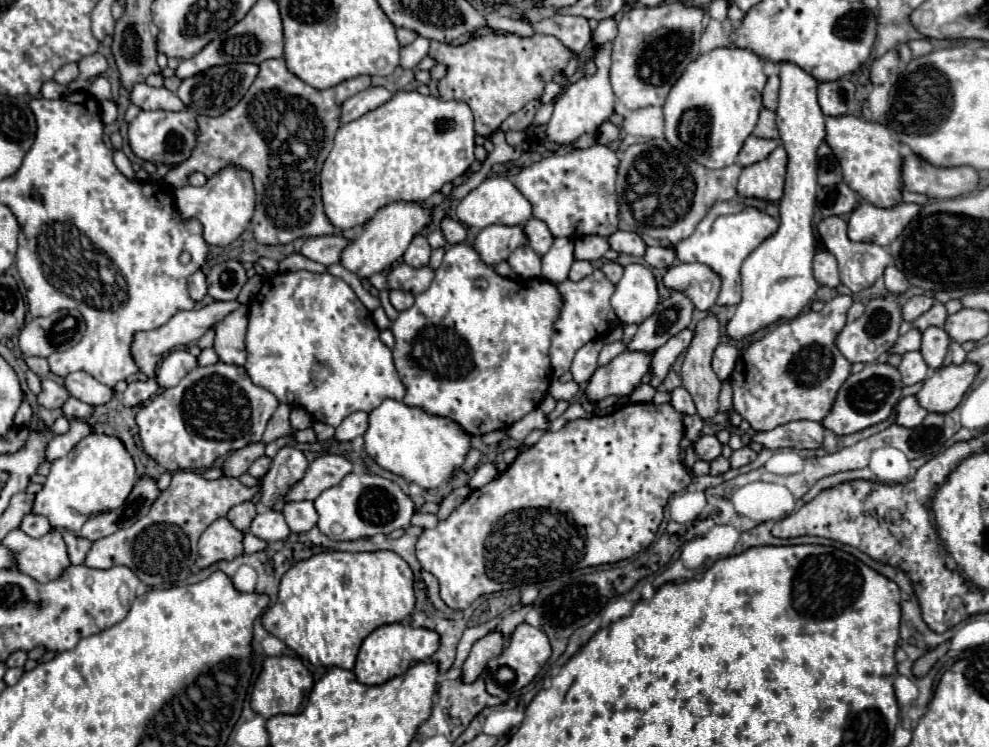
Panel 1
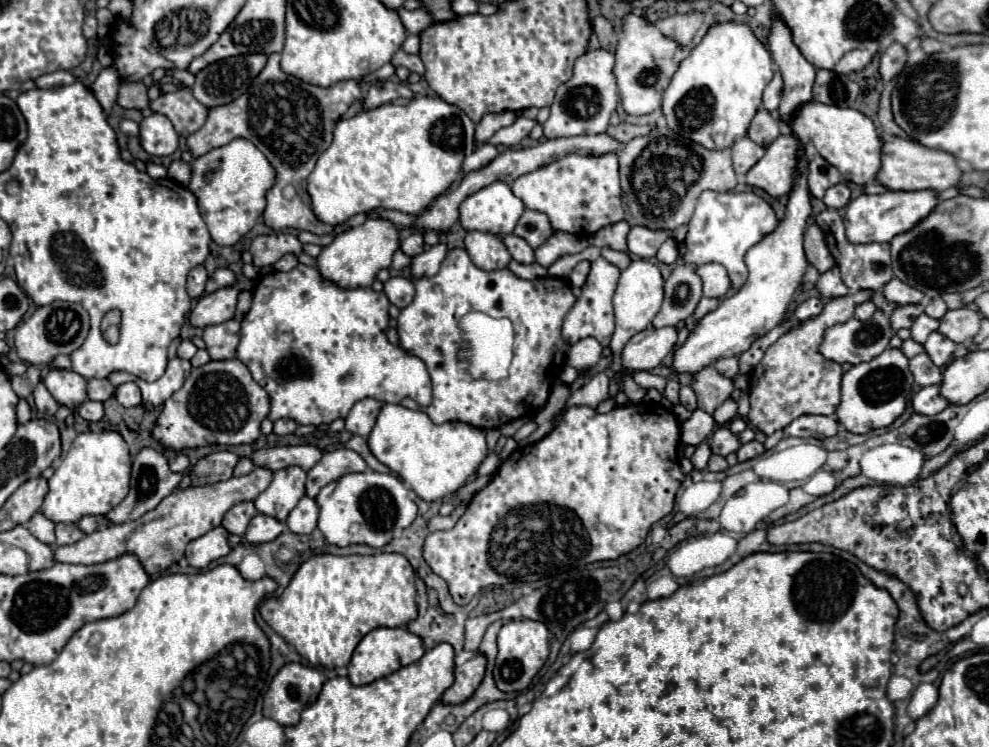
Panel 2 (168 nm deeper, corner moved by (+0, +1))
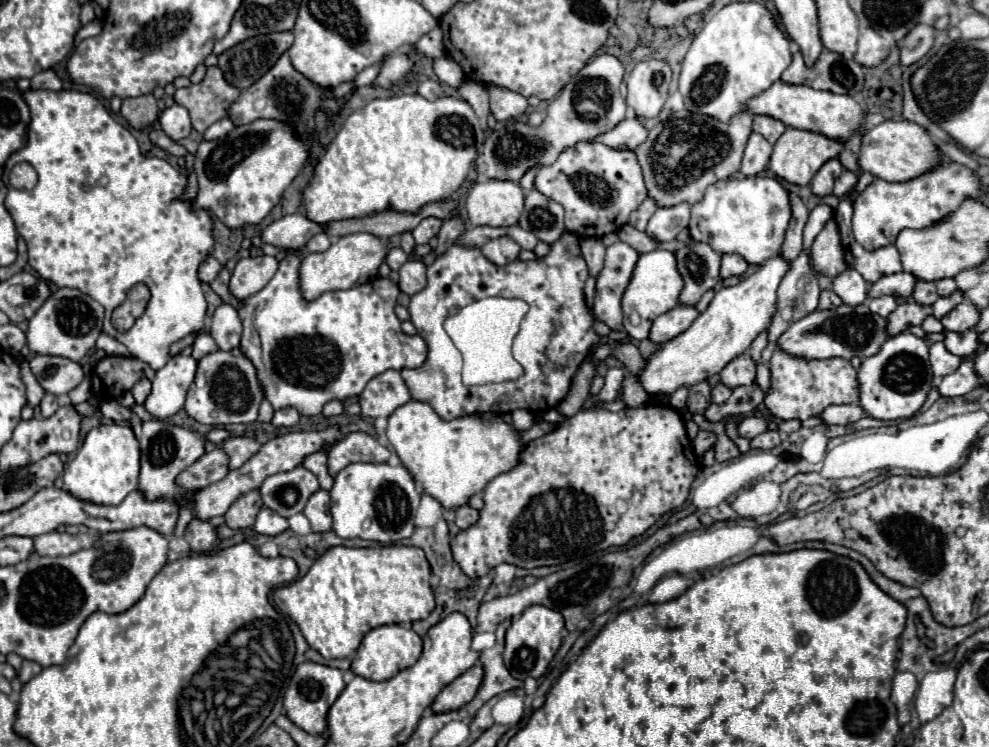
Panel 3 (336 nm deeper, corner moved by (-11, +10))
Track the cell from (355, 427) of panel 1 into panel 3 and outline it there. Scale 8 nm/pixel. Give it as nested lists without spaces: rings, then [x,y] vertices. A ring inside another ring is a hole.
[[[396,370],[382,372],[380,376],[374,376],[364,392],[360,394],[360,408],[362,416],[368,418],[388,418],[398,406],[406,404],[410,400],[410,392]]]

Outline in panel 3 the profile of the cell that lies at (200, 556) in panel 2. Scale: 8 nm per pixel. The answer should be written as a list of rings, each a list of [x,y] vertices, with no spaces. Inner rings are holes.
[[[190,520],[184,538],[194,552],[212,552],[220,540],[218,528],[210,522],[200,520]]]

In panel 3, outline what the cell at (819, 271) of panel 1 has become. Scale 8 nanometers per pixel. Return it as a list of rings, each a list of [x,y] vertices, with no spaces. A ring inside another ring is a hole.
[[[846,268],[842,274],[838,274],[832,280],[832,290],[842,298],[844,304],[856,306],[856,304],[862,304],[866,300],[868,284],[854,268]]]

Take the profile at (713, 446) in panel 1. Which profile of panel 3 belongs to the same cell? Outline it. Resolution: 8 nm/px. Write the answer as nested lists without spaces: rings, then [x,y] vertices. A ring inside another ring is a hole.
[[[748,416],[748,418],[742,418],[738,422],[738,434],[742,438],[748,438],[748,440],[752,440],[758,434],[762,434],[764,430],[766,430],[766,420],[758,418],[758,416]]]

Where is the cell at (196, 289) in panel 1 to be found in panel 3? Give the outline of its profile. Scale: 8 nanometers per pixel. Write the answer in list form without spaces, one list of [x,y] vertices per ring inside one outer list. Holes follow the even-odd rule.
[[[208,256],[202,264],[200,264],[200,268],[198,268],[198,278],[202,280],[202,282],[212,282],[216,276],[218,276],[218,272],[222,270],[222,266],[220,266],[220,262],[214,258],[214,256]]]

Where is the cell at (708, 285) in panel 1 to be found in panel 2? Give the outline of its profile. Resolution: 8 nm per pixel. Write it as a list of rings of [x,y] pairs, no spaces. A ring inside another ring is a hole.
[[[719,263],[701,265],[701,267],[697,267],[697,273],[703,279],[703,295],[705,297],[721,299],[729,291],[729,287],[731,287],[729,275],[727,275],[725,267],[719,265]]]

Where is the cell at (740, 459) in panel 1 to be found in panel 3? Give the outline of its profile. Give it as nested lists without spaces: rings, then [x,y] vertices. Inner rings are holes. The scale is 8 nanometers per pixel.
[[[768,430],[768,432],[752,438],[752,440],[750,440],[750,448],[752,448],[752,450],[772,450],[772,448],[776,448],[780,442],[782,442],[780,434],[778,434],[776,430]]]

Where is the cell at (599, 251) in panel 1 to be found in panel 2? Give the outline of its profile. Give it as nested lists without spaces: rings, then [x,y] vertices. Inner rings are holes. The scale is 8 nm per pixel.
[[[619,221],[613,223],[601,231],[597,231],[595,235],[589,237],[591,245],[597,247],[613,247],[617,251],[627,251],[627,235],[629,235],[629,223],[627,221]]]

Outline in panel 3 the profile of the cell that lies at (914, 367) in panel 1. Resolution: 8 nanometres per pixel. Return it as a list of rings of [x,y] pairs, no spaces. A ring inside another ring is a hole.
[[[936,342],[930,346],[930,364],[932,364],[934,376],[942,378],[946,374],[952,374],[960,366],[960,362],[962,362],[962,358],[950,354],[942,342]]]

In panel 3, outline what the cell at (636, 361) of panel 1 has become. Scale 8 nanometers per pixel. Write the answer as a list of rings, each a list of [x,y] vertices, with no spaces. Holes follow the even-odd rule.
[[[676,306],[652,322],[648,340],[656,342],[656,344],[664,344],[664,342],[676,338],[680,332],[684,332],[688,328],[688,324],[692,324],[692,320],[696,320],[696,316],[698,316],[698,312],[694,306],[692,308]]]

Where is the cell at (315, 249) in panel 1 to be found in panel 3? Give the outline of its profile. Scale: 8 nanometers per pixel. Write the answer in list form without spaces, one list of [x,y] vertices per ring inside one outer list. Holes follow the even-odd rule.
[[[320,232],[320,234],[316,234],[316,236],[312,236],[312,238],[308,240],[306,248],[308,248],[310,252],[324,252],[324,250],[328,248],[328,242],[330,242],[330,236],[328,236],[326,232]]]

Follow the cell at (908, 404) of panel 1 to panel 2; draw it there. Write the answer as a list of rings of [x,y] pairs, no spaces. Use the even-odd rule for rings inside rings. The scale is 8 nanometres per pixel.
[[[939,385],[923,387],[919,393],[913,395],[913,409],[915,409],[915,413],[921,413],[921,415],[937,415],[947,405],[949,405],[949,401],[945,401],[945,397],[941,397]]]

